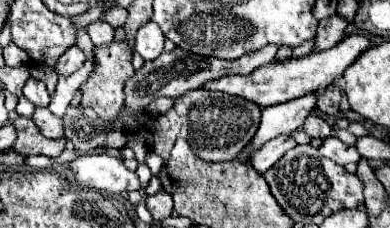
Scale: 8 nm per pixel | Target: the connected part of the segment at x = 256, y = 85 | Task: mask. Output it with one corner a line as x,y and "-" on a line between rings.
351,33
347,35
343,41
339,41
335,47
327,49
327,51
319,51
319,53
309,53
301,59
287,59
283,63
269,63
265,67
259,67
257,71
253,71
251,75
239,77
221,77
215,81
207,81
203,87
211,89
211,91
223,91
229,95
237,95
243,99
249,99
261,107
269,107
269,105
277,105
283,101
291,101
291,99
299,99
299,95
309,95
311,91
319,91
325,89
327,85
331,85
335,79
339,79
345,69
355,63
359,59
359,55
363,51
367,51
369,47
373,47
371,39
367,35
361,33

